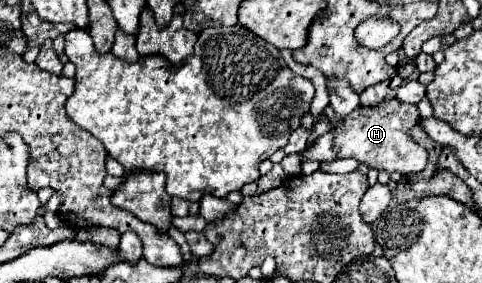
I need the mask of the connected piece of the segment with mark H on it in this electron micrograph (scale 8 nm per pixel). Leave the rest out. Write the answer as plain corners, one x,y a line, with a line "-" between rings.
396,98
382,102
380,106
358,106
350,116
344,118
340,128
332,128
328,134
316,138
302,154
302,162
318,160
318,162
334,162
342,158
354,158
358,162
366,162
370,168
412,174
420,172
426,166
426,150
414,142
410,136
412,126
420,120
418,108
414,104
398,102

